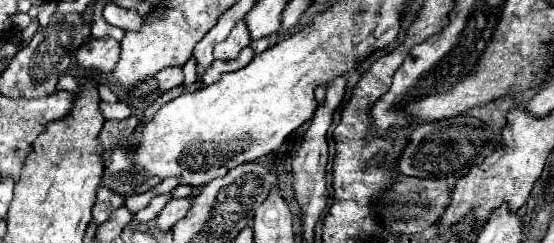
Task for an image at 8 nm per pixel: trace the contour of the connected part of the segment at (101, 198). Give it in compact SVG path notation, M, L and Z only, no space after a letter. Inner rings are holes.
M99 187L97 189L97 203L93 207L93 219L95 219L95 223L103 223L123 203L125 203L125 199L119 193L113 193L111 189Z

